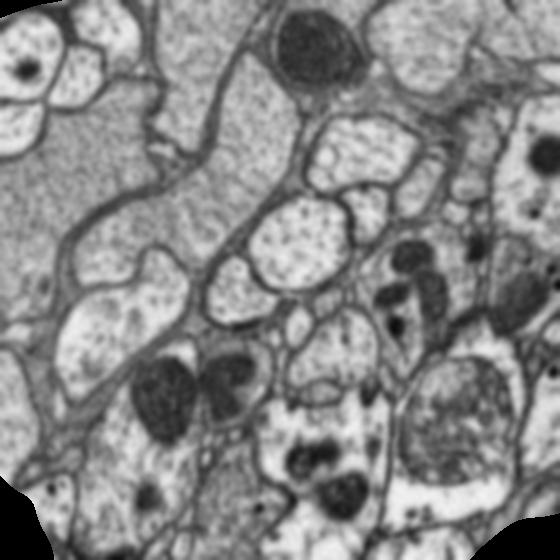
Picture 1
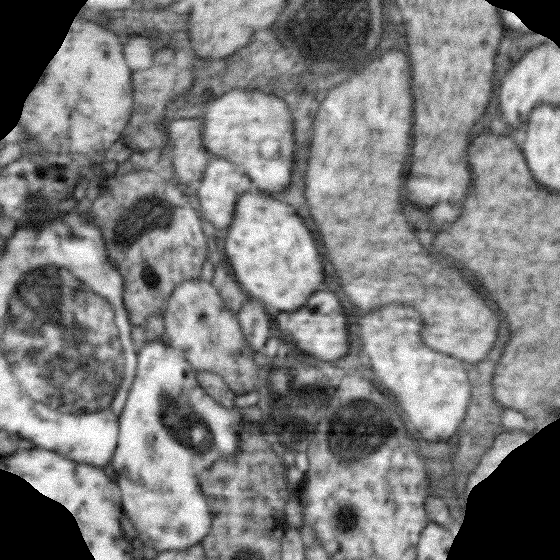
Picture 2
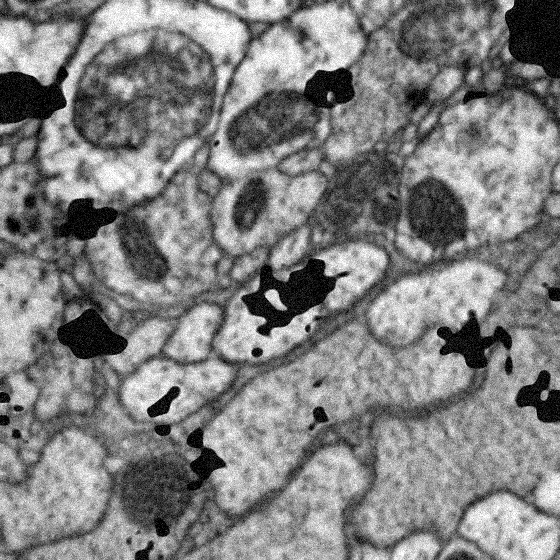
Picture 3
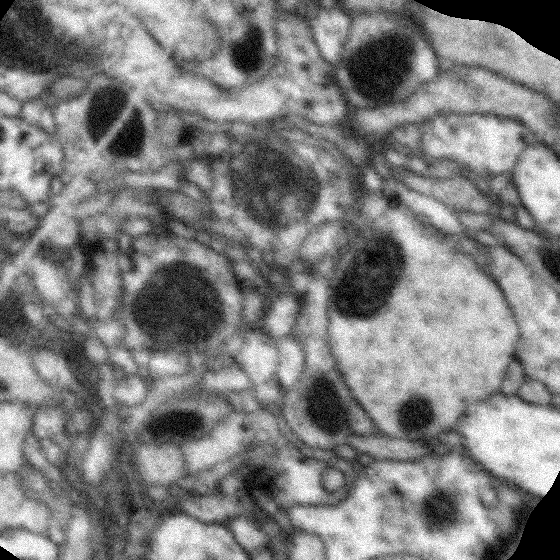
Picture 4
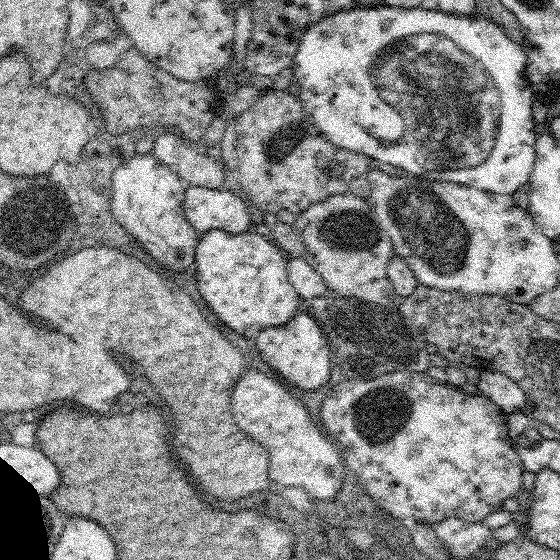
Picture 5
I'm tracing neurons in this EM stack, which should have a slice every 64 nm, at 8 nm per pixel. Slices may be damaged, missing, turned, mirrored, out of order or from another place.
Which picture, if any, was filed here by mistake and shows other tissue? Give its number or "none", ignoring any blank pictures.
4

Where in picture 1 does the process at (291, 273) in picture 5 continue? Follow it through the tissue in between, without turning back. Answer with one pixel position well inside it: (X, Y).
(299, 321)

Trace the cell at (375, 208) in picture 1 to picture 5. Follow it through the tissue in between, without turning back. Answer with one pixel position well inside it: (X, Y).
(205, 211)

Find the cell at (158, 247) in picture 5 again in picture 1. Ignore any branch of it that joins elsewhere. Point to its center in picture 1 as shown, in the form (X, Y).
(371, 150)

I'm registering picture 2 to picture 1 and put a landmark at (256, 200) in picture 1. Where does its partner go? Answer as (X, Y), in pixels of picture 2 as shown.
(320, 232)

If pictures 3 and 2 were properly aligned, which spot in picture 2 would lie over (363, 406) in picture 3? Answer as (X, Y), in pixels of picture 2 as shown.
(424, 242)

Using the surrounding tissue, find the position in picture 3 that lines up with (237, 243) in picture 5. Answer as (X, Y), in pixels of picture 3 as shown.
(236, 324)

